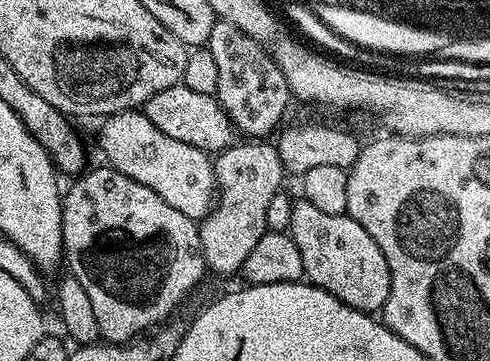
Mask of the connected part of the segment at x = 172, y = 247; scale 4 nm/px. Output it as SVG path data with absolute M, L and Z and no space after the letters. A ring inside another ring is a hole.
M102 165L78 175L62 195L63 257L66 269L81 280L81 288L85 288L93 304L100 339L122 344L154 331L151 329L158 322L165 321L202 280L205 263L196 219L177 212L153 188L137 184L137 180L111 169L110 165Z

